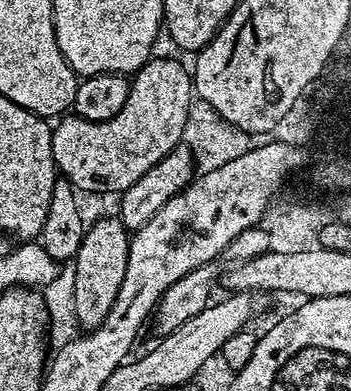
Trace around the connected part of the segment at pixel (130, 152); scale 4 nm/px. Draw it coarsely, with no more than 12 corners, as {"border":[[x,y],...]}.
{"border":[[151,56],[107,121],[53,126],[57,172],[120,195],[183,144],[192,73]]}

